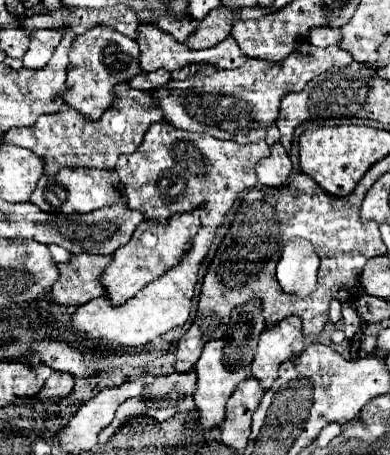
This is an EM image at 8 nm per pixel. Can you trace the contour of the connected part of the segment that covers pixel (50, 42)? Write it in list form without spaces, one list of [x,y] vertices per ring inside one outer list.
[[[39,30],[39,32],[35,32],[33,38],[31,38],[31,44],[29,44],[29,50],[23,58],[25,68],[33,68],[33,70],[43,68],[51,60],[51,56],[53,56],[55,48],[59,46],[61,38],[63,38],[63,32],[59,34],[59,30]]]

